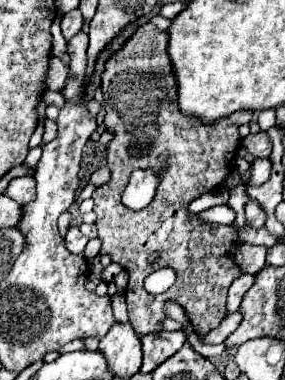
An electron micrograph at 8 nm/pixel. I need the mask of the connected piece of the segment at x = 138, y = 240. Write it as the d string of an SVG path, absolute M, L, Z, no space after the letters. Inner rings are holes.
M151 23L137 27L133 37L107 59L101 75L105 99L103 125L113 133L113 141L107 145L111 181L93 191L93 211L97 213L95 227L103 241L101 253L109 253L111 259L129 273L125 299L131 325L139 337L161 331L161 321L165 319L163 303L167 299L177 301L187 311L187 317L199 335L215 329L227 315L227 289L233 279L241 275L239 265L227 257L237 241L233 227L201 223L187 211L187 205L201 193L219 187L227 173L231 173L233 153L241 143L239 125L249 123L251 113L233 113L233 117L225 117L225 121L217 121L217 125L205 125L195 121L195 117L185 117L177 109L177 85L165 53L167 39L167 31L159 31ZM127 143L135 143L145 155L129 155ZM135 169L161 169L153 203L141 211L127 209L121 203L121 193ZM153 253L157 253L159 259L149 263ZM159 267L173 267L177 271L177 281L165 293L151 295L145 291L143 281Z

